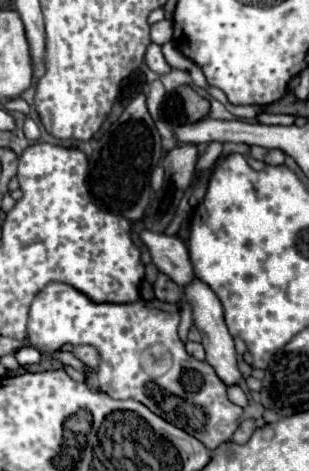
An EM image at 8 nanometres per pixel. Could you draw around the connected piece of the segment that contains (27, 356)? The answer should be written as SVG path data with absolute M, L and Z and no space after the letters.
M24 348L20 352L16 352L16 358L22 366L28 366L28 364L36 364L40 362L40 352L34 350L34 348Z

